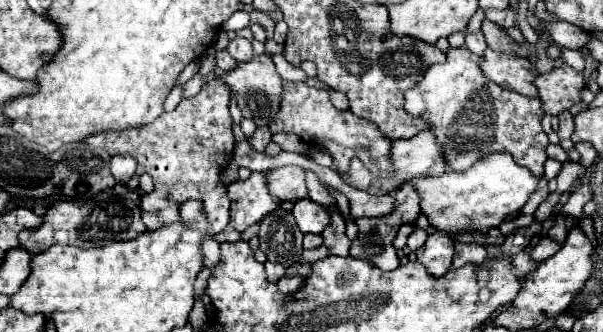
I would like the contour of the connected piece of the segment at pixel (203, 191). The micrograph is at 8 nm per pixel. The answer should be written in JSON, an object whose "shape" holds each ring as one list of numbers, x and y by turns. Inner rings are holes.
{"shape":[[214,77,202,87,198,95,182,99,174,111,162,113,150,125,130,127,126,131,96,133,84,139,88,145,100,145,108,149,110,155,132,155,140,165,146,167,146,173,152,175,154,191,144,194,140,203,142,221,150,229,180,221,178,207,186,199,202,201,212,233,220,233,228,225,230,199,226,195,226,187,222,187,222,173,230,165,234,149,228,99,228,85,222,79]]}

